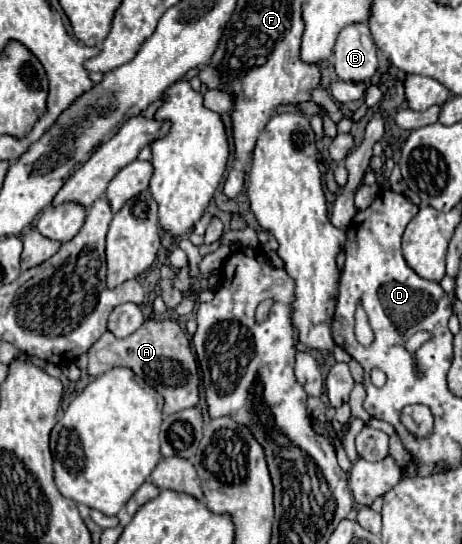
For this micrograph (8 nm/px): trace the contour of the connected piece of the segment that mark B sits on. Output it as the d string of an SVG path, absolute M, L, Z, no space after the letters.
M366 23L344 27L334 47L334 69L342 81L370 81L378 71L376 45Z

